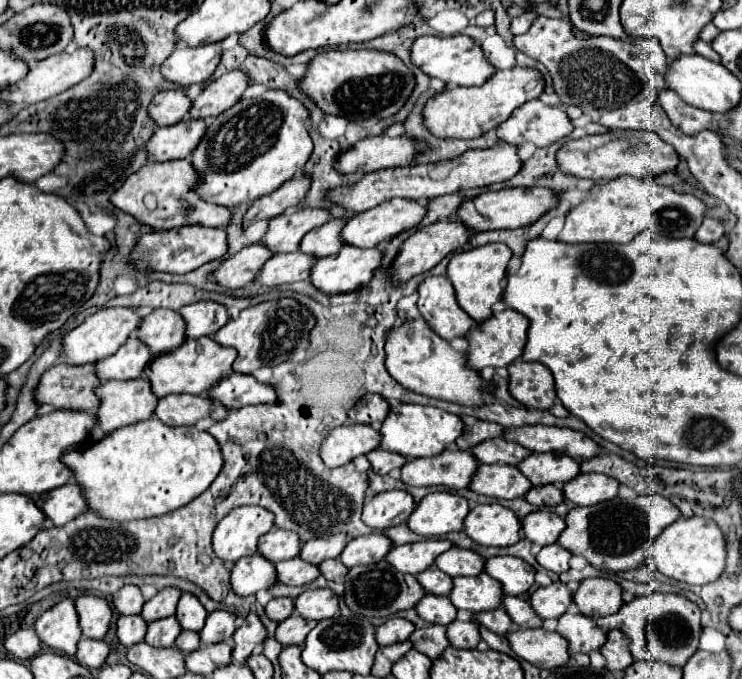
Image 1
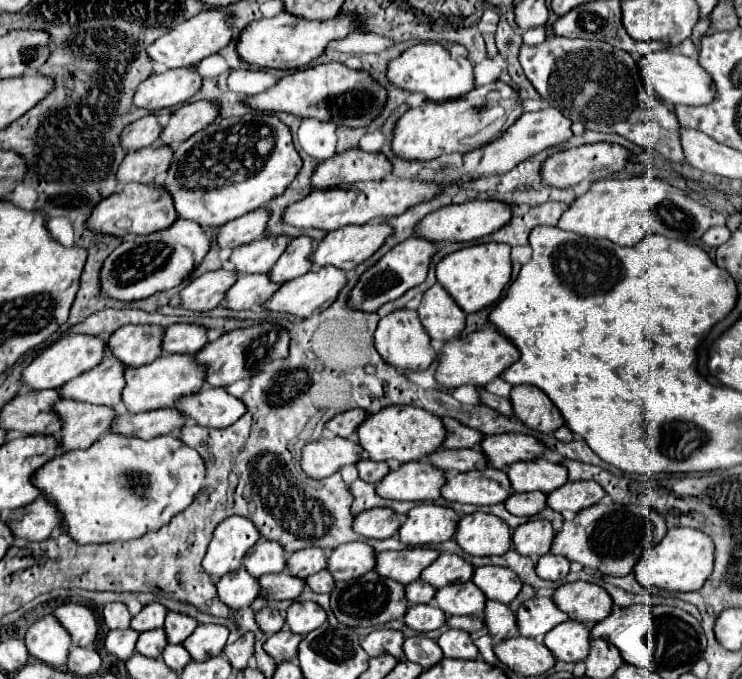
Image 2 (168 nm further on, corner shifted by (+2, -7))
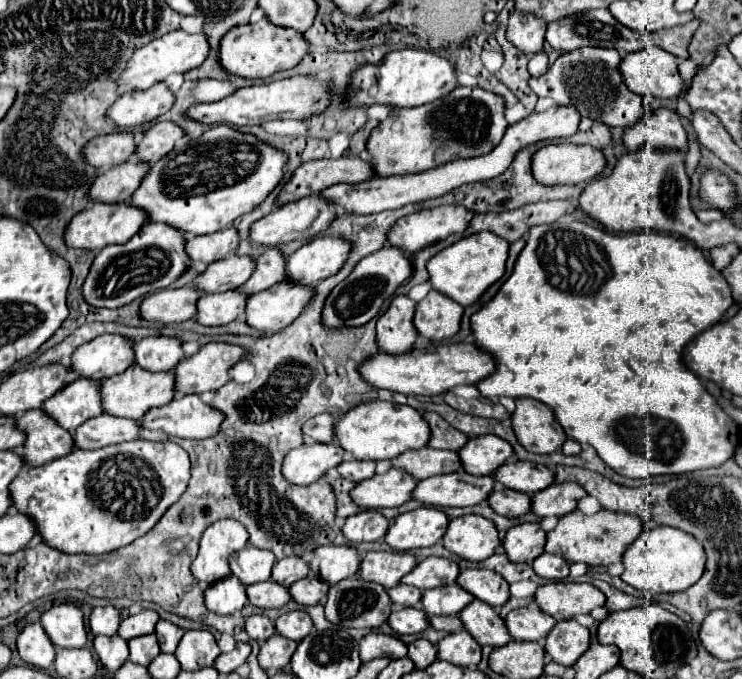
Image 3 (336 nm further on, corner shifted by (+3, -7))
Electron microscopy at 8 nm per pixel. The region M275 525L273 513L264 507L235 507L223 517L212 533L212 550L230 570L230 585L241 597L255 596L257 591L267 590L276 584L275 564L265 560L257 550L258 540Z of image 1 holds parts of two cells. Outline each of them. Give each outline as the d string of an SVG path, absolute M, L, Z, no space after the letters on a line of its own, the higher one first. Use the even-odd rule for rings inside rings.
M235 507L212 533L212 550L231 567L238 559L258 552L258 540L275 525L273 513L264 507Z
M259 552L238 559L230 570L230 585L241 597L255 596L257 591L267 590L276 584L275 564L265 560Z

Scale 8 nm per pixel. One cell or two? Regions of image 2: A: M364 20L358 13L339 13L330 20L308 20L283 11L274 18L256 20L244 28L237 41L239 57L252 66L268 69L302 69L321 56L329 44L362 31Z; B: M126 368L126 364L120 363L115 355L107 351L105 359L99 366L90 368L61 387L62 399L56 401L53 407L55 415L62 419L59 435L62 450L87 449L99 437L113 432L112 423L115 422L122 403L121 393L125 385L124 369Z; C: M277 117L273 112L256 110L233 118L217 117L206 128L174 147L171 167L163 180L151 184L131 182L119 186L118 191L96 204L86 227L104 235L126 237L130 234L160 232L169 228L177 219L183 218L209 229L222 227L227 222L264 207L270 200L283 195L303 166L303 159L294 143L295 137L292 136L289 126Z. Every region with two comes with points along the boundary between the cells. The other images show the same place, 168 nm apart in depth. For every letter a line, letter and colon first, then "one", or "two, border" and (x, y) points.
A: one
B: two, border (62, 399), (79, 400), (81, 402), (97, 403), (118, 408)
C: two, border (161, 181), (161, 184), (169, 192), (174, 210), (179, 217)

